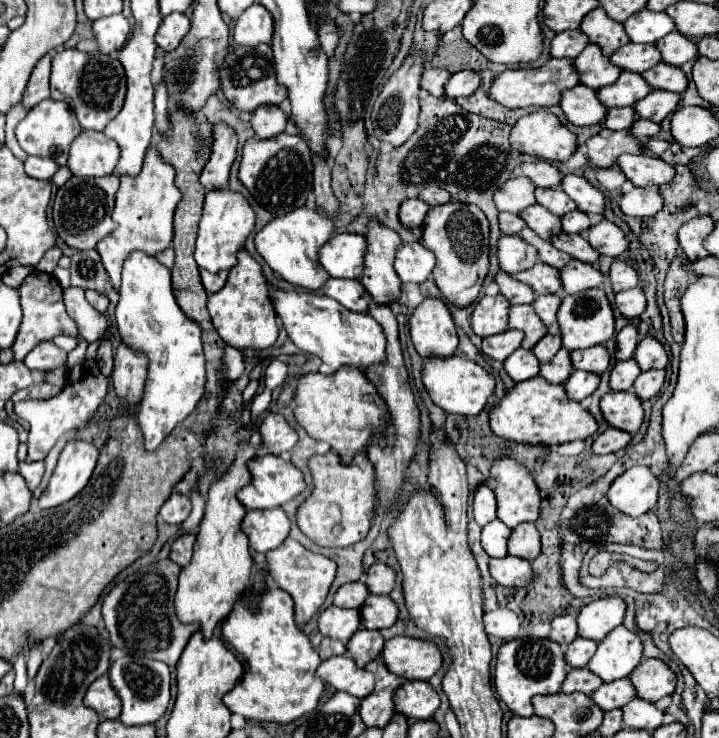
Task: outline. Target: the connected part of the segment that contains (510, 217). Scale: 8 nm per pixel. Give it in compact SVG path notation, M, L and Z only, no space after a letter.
M500 213L500 229L508 229L502 231L504 235L516 235L524 229L524 219L520 219L520 215L514 213Z

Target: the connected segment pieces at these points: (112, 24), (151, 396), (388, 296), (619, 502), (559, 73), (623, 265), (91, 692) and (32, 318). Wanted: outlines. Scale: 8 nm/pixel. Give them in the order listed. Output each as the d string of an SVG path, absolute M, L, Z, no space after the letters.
M122 13L94 21L94 35L100 43L102 53L122 49L128 39L128 33L130 33L130 25Z
M134 251L124 261L116 323L122 341L132 349L144 351L150 359L138 421L144 433L144 445L152 451L194 411L204 393L206 367L200 327L180 311L174 299L170 271L156 257L144 255L144 251Z
M368 225L368 255L364 259L362 285L372 295L376 305L390 307L394 299L400 299L400 279L394 271L394 257L402 243L396 231L380 225Z
M636 465L624 471L610 487L608 499L612 507L624 511L626 515L640 517L654 509L658 501L660 479L652 473L650 467Z
M550 59L540 69L508 69L500 77L494 79L488 95L498 101L504 107L516 109L516 107L552 107L560 103L560 95L564 89L570 89L580 83L580 75L572 61L568 59Z
M616 261L610 269L610 281L612 281L612 287L614 291L624 291L624 289L632 289L638 285L638 273L636 269L626 263L626 261Z
M102 675L88 687L84 705L92 707L102 719L118 719L122 711L120 697L116 695L116 691L112 691L112 685L108 683L108 675Z
M34 271L30 273L22 285L18 287L20 291L20 299L22 299L22 311L24 311L24 319L22 319L22 325L20 325L20 331L18 331L18 337L12 345L12 351L14 351L14 359L16 361L22 361L34 345L38 345L40 341L52 341L56 335L78 335L79 344L83 344L83 352L78 354L68 354L68 358L65 364L67 370L72 369L76 364L82 363L85 358L88 344L79 336L78 329L76 329L76 323L68 317L66 313L66 307L64 307L64 299L62 299L62 287L58 283L58 279L50 273L40 273L40 271Z

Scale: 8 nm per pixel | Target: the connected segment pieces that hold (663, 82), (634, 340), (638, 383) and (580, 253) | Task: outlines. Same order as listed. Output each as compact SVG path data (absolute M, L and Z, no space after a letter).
M658 63L656 67L642 73L642 77L648 81L652 89L666 89L674 93L684 93L688 87L688 79L680 67L672 67L666 63Z
M626 325L618 335L616 335L616 343L618 343L618 349L616 349L616 359L632 359L636 347L638 347L638 341L640 341L640 335L638 335L638 329L634 325Z
M658 369L640 373L638 379L634 381L634 391L636 391L636 395L638 395L642 401L652 399L654 395L660 393L660 389L662 389L662 385L664 385L664 377L666 377L666 371L658 371Z
M560 233L556 239L552 237L552 245L558 247L564 253L570 253L574 259L584 263L598 263L600 253L590 247L584 235L572 235L572 233Z

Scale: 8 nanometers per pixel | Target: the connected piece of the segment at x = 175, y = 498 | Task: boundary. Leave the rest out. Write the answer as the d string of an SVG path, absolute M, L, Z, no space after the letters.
M174 491L168 497L168 501L164 503L164 507L160 509L160 517L170 525L180 525L190 515L190 509L192 509L190 499L186 495L180 495Z

